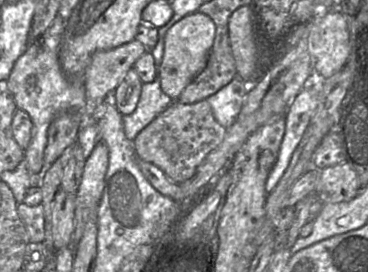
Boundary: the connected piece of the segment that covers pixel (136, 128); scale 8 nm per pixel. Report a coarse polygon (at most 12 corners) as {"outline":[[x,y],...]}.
{"outline":[[158,77],[143,84],[135,111],[123,115],[126,137],[137,135],[172,102]]}

